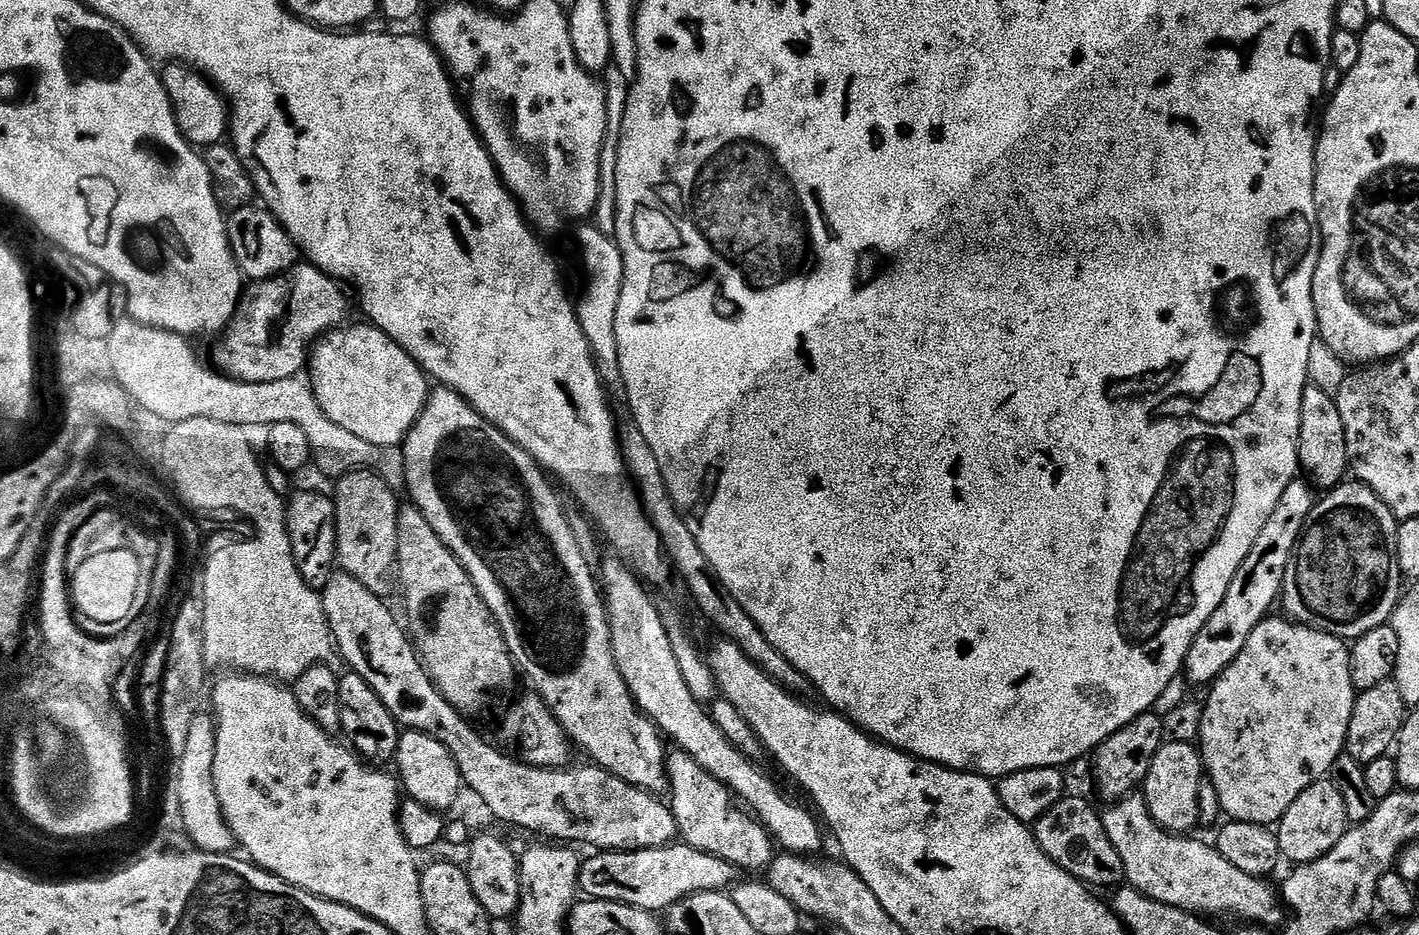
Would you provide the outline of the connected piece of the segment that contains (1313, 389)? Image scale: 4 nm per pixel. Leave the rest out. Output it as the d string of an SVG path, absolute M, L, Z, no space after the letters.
M1311 382L1304 387L1302 394L1300 466L1305 473L1309 472L1307 475L1310 477L1311 483L1320 490L1335 488L1345 479L1346 473L1349 471L1348 455L1346 454L1346 426L1342 426L1342 414L1338 414L1335 395L1326 390L1320 390Z

